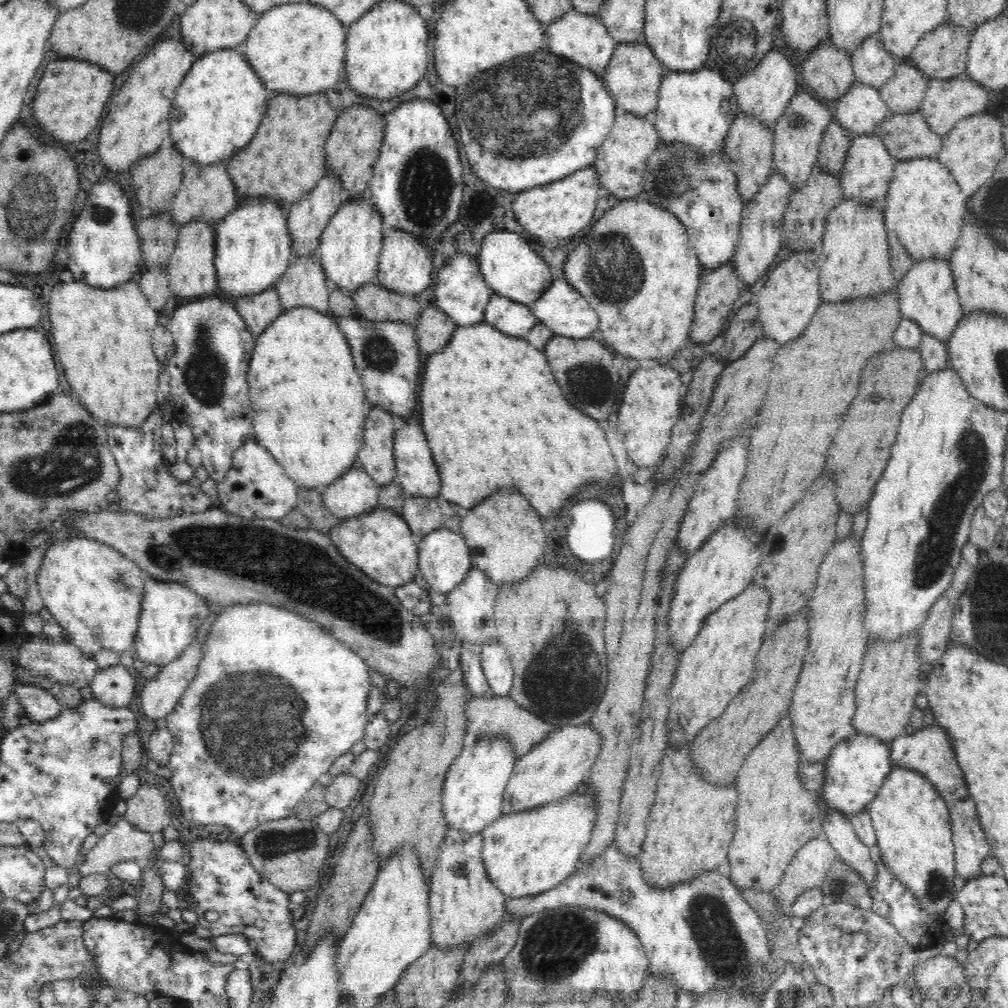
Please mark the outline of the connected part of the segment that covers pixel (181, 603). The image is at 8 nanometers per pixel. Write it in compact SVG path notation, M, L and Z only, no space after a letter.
M148 578L144 582L144 602L138 621L138 628L133 640L132 651L135 658L142 662L157 664L162 667L176 660L182 651L196 638L196 630L205 623L208 616L206 602L176 582L156 582Z

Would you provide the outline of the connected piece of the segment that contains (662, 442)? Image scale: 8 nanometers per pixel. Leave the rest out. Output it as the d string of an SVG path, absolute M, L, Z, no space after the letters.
M665 361L657 368L638 367L626 386L622 406L618 410L618 428L626 438L630 460L641 467L655 466L666 453L671 441L671 430L681 417L684 385L680 373Z

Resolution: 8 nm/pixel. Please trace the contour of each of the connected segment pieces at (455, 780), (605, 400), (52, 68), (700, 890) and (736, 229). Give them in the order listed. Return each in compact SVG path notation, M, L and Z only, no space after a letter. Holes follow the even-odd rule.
M486 737L474 746L464 748L443 784L440 802L448 826L474 834L482 832L488 824L503 815L504 791L516 762L517 755L504 737Z
M552 335L542 351L552 368L552 374L556 376L556 382L560 384L560 388L564 388L564 396L568 396L568 402L574 408L582 410L586 416L608 420L612 406L616 406L618 394L624 388L620 386L620 376L614 370L616 360L607 346L593 338L573 339Z
M58 58L46 65L41 78L34 98L33 114L38 124L48 134L52 134L56 141L80 142L98 128L100 122L98 118L102 118L102 112L112 94L112 86L114 86L112 74L108 76L106 70L86 60ZM108 78L110 78L110 86L108 86Z
M614 842L601 855L595 856L591 863L580 865L575 874L554 888L534 896L508 897L504 902L504 910L507 916L522 919L561 906L596 909L616 917L638 935L649 962L650 974L658 979L672 981L676 990L689 990L694 993L696 1000L706 991L714 989L722 989L728 993L750 991L754 995L763 996L776 978L777 972L773 967L775 951L767 937L767 928L761 916L748 904L729 878L718 871L702 872L694 880L676 884L674 888L653 888L644 879L639 862L638 856L628 857L620 853Z
M661 142L643 168L643 200L666 208L685 226L690 244L704 270L728 264L740 240L740 223L745 207L737 189L736 173L726 151L714 151L701 159L684 143Z

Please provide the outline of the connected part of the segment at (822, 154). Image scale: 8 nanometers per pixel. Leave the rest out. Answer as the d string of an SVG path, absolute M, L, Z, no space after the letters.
M834 116L822 135L815 165L817 170L828 171L832 175L839 176L851 142L850 135L844 131L844 127L840 127L838 119Z

